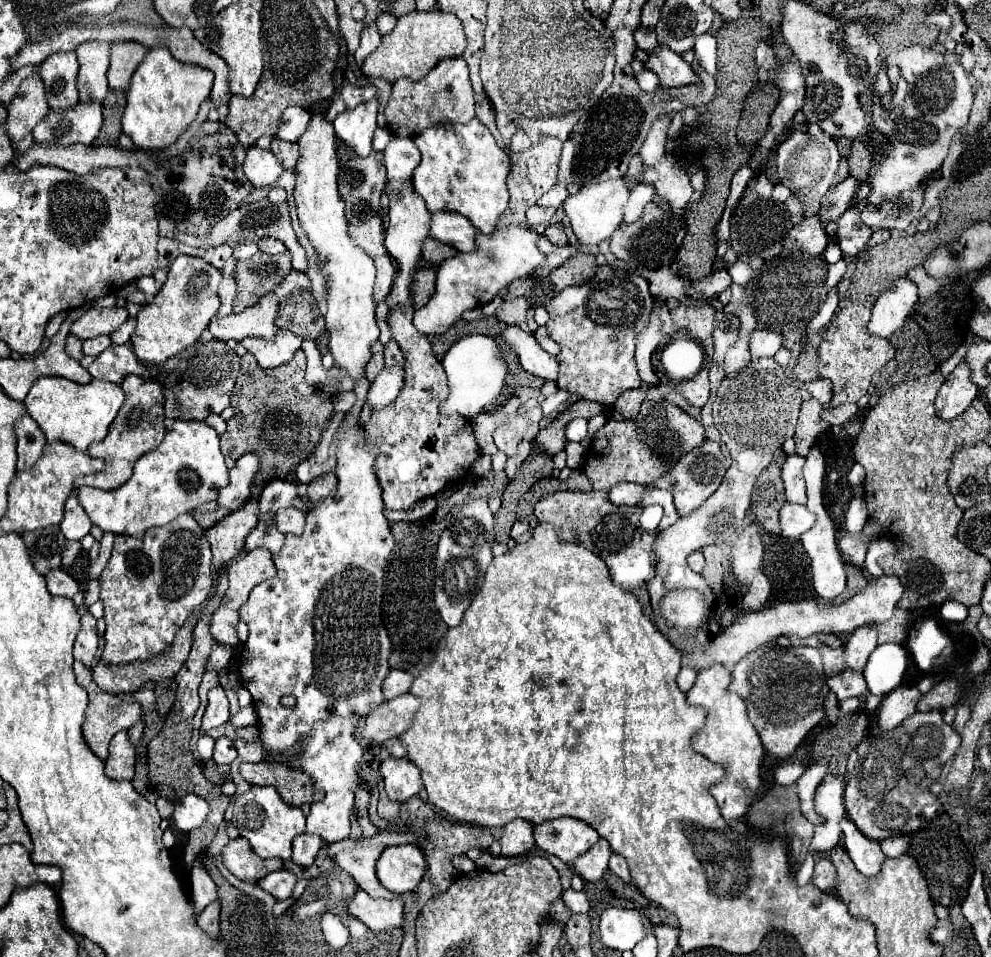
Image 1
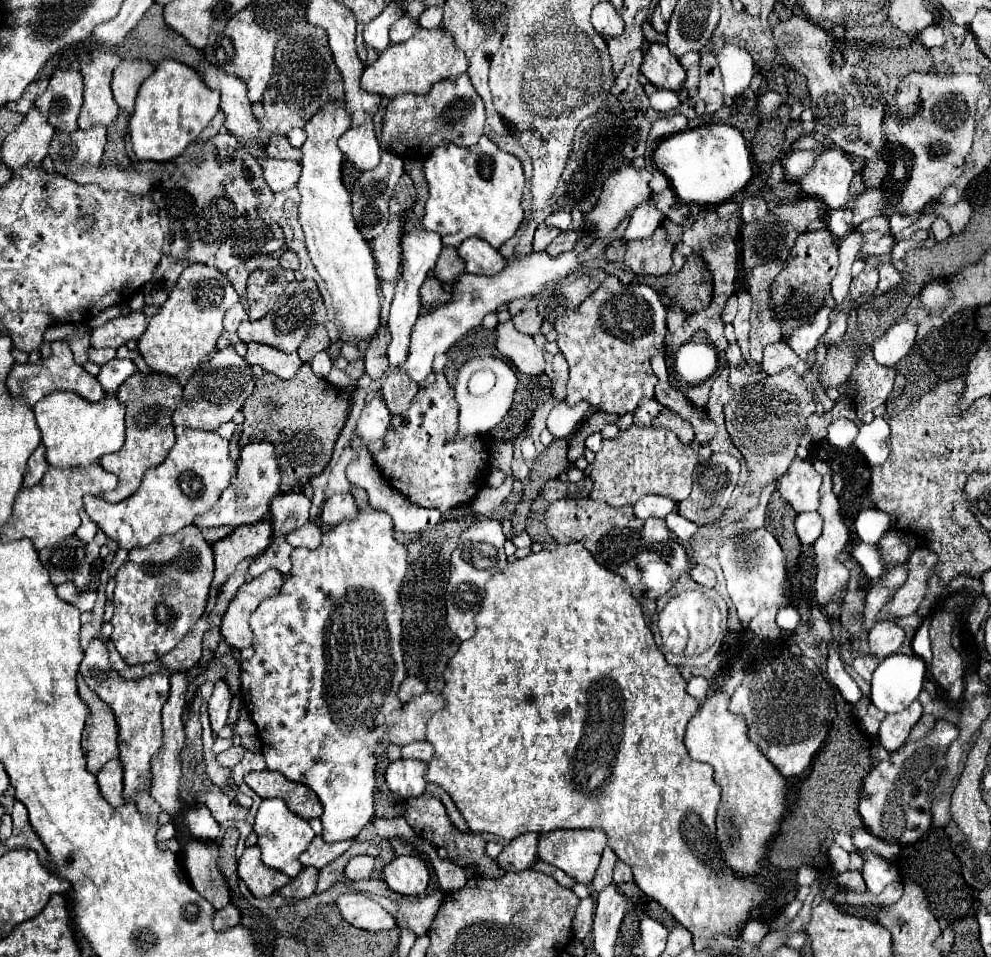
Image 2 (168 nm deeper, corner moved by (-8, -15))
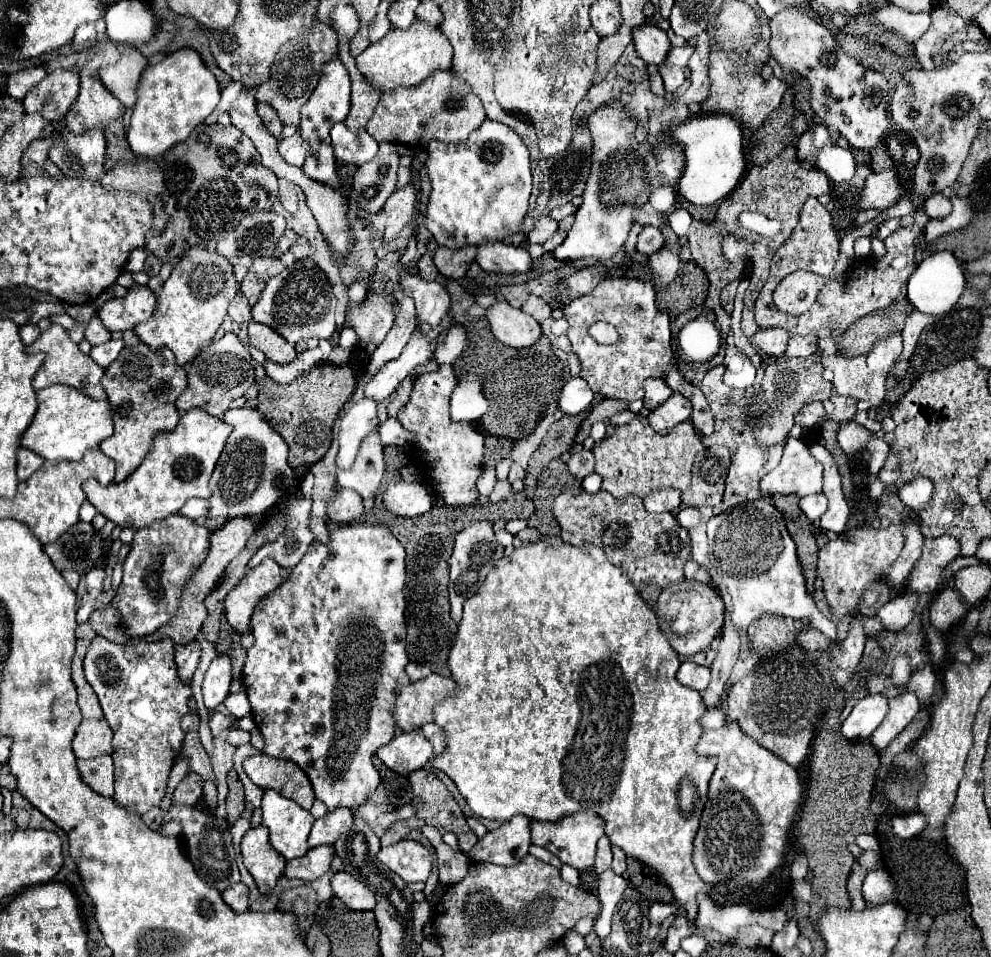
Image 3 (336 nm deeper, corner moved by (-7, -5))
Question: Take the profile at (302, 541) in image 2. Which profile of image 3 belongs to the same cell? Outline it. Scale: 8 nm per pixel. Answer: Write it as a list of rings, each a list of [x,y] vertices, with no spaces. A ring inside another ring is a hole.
[[[311,519],[309,527],[313,529],[313,535],[315,535],[317,541],[321,541],[321,543],[329,543],[329,531],[327,531],[327,525],[325,525],[323,519]]]

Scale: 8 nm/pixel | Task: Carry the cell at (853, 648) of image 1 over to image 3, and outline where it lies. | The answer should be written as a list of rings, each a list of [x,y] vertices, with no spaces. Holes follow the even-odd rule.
[[[905,589],[905,593],[897,595],[897,597],[891,599],[889,603],[885,603],[885,605],[877,611],[877,617],[883,621],[885,629],[889,629],[889,631],[901,631],[901,629],[907,627],[909,621],[913,619],[917,599],[919,599],[917,593]]]

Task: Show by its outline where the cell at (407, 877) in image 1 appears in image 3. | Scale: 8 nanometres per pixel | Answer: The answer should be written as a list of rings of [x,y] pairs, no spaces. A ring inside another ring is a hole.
[[[409,839],[397,841],[389,847],[381,847],[377,859],[407,883],[425,881],[433,867],[433,857],[429,849],[423,847],[419,841]]]

